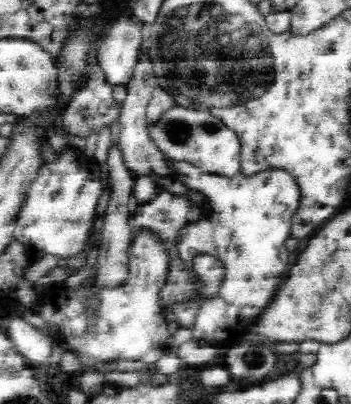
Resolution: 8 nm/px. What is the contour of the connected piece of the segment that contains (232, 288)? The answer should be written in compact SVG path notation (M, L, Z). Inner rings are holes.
M169 161L169 169L173 170L172 178L175 176L179 182L201 192L201 198L205 198L204 203L199 206L200 215L193 219L193 222L186 222L185 226L178 230L174 240L182 272L190 276L196 274L195 258L203 254L212 256L222 264L222 278L218 289L212 295L203 295L204 287L201 286L192 298L199 300L199 310L190 324L193 339L199 346L221 346L239 338L243 340L243 336L249 335L249 326L255 324L273 300L277 292L273 288L277 288L277 284L289 270L289 252L285 250L285 240L291 238L292 219L301 206L301 189L289 171L277 167L257 171L254 175L239 172L232 177L207 174L191 162L185 161Z

